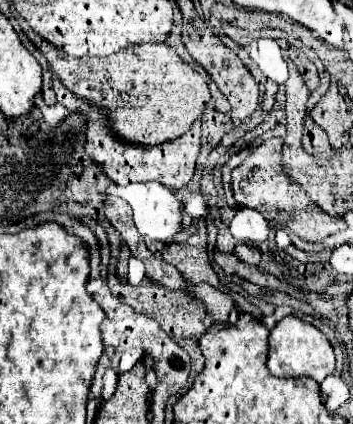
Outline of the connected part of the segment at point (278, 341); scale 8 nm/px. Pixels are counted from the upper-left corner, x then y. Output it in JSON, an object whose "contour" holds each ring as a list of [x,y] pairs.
{"contour":[[[295,315],[283,317],[269,335],[269,359],[267,367],[277,377],[313,377],[321,383],[327,375],[335,371],[335,353],[331,341],[311,323],[297,319]]]}

